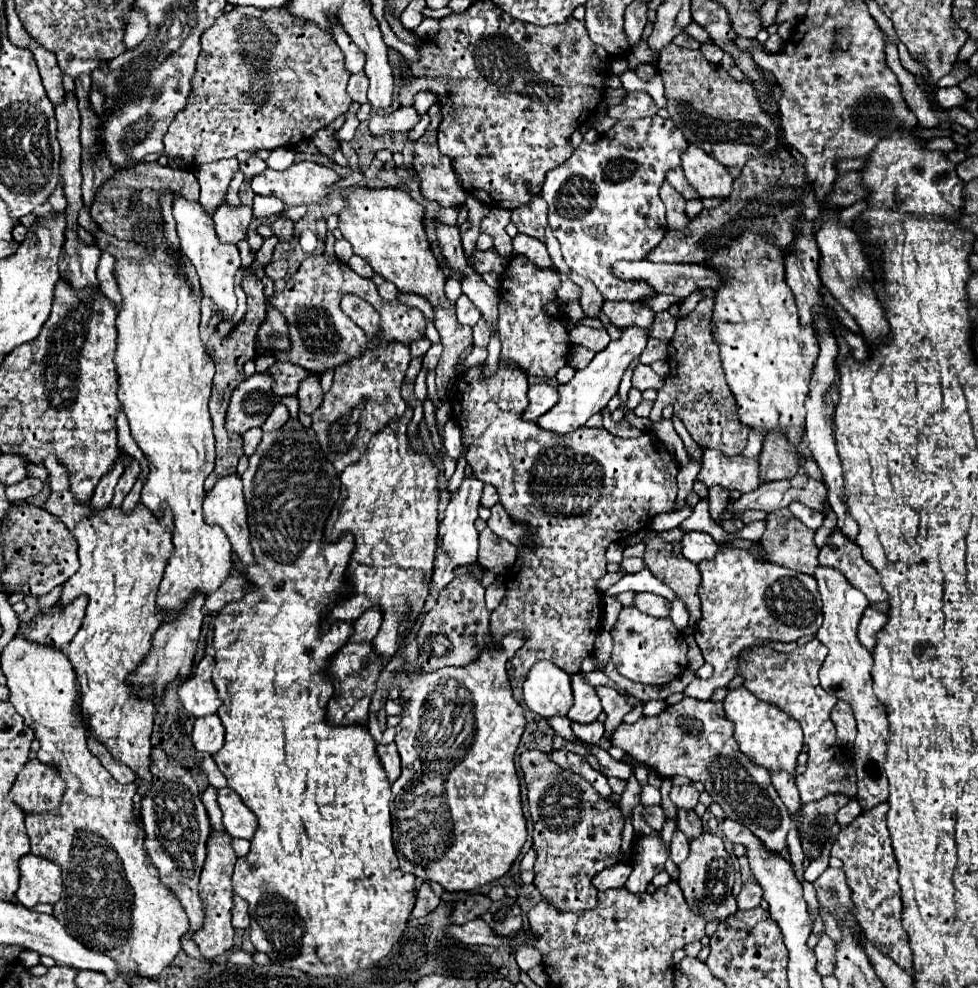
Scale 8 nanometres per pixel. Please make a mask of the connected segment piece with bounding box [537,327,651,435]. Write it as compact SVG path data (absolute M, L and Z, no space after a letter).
M641 327L623 329L621 337L617 341L611 341L603 351L599 351L593 357L593 361L585 369L577 371L575 377L569 383L557 387L561 399L551 411L547 411L547 415L537 419L539 427L565 435L565 433L571 433L577 427L585 425L595 413L603 411L605 405L611 401L611 397L617 393L621 377L627 371L627 367L643 353L643 349L645 349L645 345L649 341L649 333L651 333L649 327L647 329L641 329Z

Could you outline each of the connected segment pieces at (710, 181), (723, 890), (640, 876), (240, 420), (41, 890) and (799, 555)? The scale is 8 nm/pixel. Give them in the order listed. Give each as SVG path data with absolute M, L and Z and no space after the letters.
M687 147L687 151L681 155L681 167L685 171L687 181L699 193L699 197L725 199L731 195L733 179L729 171L699 147Z
M703 833L701 837L691 841L689 857L679 865L679 887L685 893L685 899L691 907L699 909L699 915L705 921L723 921L729 915L735 915L737 903L733 897L733 861L731 855L725 851L725 845L719 837L711 833Z
M637 837L633 843L633 873L627 879L627 889L641 893L647 889L647 883L659 873L665 865L667 849L661 843L661 837Z
M261 371L239 383L229 401L225 427L231 433L245 433L253 427L263 427L273 407L279 403L279 397L271 391L275 379L269 371Z
M23 855L19 859L21 881L17 889L17 903L25 907L35 907L37 903L51 903L55 905L63 891L63 877L61 867L37 857L37 855Z
M783 509L783 513L769 513L761 545L771 563L813 575L819 565L813 535L815 531L803 527L789 509Z

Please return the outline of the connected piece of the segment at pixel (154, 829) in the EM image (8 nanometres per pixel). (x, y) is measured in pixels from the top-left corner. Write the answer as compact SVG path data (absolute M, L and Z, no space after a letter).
M167 755L151 757L151 773L153 773L153 785L149 793L143 797L143 805L141 805L141 819L143 819L143 829L145 829L143 845L151 857L151 863L161 875L161 883L179 899L181 907L185 909L189 917L191 929L183 937L183 945L181 945L183 951L189 957L213 964L215 963L213 960L203 959L199 955L199 949L191 941L193 931L197 931L203 923L203 907L201 907L201 899L197 893L197 885L199 885L199 873L203 869L203 861L207 855L205 851L207 839L211 835L207 811L201 803L199 789L191 773L179 767L175 759Z

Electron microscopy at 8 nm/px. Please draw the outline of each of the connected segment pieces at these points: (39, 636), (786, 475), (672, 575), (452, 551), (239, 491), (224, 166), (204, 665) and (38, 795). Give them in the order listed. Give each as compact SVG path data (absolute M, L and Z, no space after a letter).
M87 597L75 599L65 611L53 609L47 615L37 615L29 623L19 625L19 635L33 643L53 645L53 649L65 647L81 627L83 615L87 607Z
M769 435L759 455L759 479L791 479L799 471L799 459L783 435Z
M661 537L647 539L643 561L647 569L659 581L671 587L681 603L685 603L689 611L689 627L697 627L701 619L701 605L699 605L701 573L697 565L681 555L675 555L671 543L663 541Z
M467 475L467 477L463 477L461 487L455 493L451 493L451 499L449 499L447 509L445 509L445 519L443 519L443 553L435 559L435 571L431 577L431 581L437 585L437 591L441 591L453 579L455 567L475 563L475 559L477 559L477 547L479 547L477 537L479 537L479 533L477 533L473 521L477 519L477 507L479 507L483 485L485 483L481 479Z
M229 475L215 483L213 491L207 493L203 503L203 513L207 523L219 525L243 567L255 565L255 557L249 543L249 525L247 525L247 507L243 499L243 485L237 475Z
M235 157L207 163L199 167L199 171L193 171L201 185L201 205L209 219L213 219L215 215L215 207L219 207L219 203L225 201L227 187L237 171L239 171L239 161Z
M205 655L195 667L191 679L187 679L179 687L179 699L193 717L213 715L221 707L221 699L217 697L217 691L211 681L211 671L213 671L213 657Z
M29 761L25 769L17 775L15 785L9 795L15 805L19 805L25 813L51 813L61 805L61 797L65 791L65 783L59 773L43 763Z

